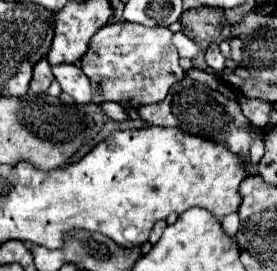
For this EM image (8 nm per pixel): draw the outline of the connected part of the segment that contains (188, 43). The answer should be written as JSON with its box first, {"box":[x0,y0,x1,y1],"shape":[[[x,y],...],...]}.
{"box":[173,31,199,58],"shape":[[[182,31],[176,32],[173,35],[173,44],[175,44],[180,58],[187,58],[187,52],[199,51],[199,47],[195,44],[195,42],[183,34]]]}

